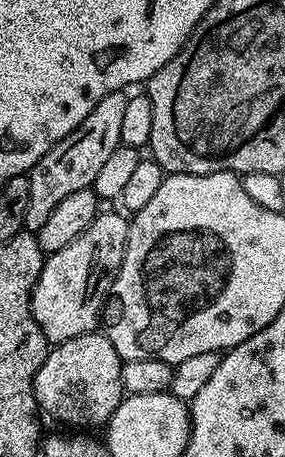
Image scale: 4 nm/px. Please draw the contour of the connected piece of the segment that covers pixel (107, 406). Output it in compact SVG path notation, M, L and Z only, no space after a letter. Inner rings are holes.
M104 333L55 344L32 382L37 408L50 418L65 423L68 429L103 428L126 395L122 385L123 364L124 360Z

